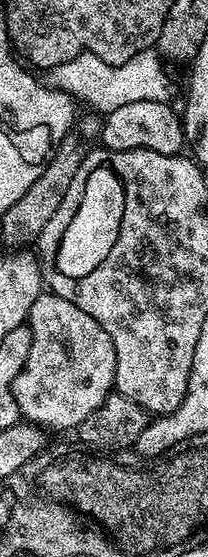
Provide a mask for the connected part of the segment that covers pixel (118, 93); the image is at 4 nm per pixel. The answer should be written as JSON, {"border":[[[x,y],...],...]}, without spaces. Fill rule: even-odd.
{"border":[[[155,48],[142,51],[121,65],[106,63],[93,53],[80,53],[50,70],[50,77],[55,88],[68,93],[77,102],[89,101],[97,109],[93,109],[97,114],[106,115],[110,111],[118,111],[118,107],[126,107],[126,103],[168,101],[171,98],[172,81],[164,68],[165,62]]]}

